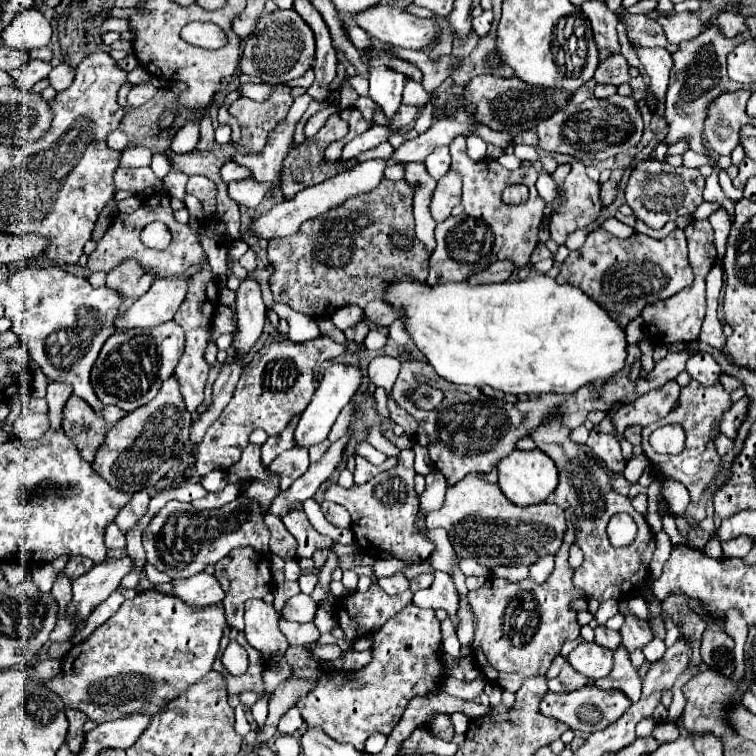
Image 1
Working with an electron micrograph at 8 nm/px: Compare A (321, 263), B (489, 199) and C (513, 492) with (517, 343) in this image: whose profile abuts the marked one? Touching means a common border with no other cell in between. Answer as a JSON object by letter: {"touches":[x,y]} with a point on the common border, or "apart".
{"A":{"touches":[392,283]},"B":{"touches":[443,282]},"C":"apart"}

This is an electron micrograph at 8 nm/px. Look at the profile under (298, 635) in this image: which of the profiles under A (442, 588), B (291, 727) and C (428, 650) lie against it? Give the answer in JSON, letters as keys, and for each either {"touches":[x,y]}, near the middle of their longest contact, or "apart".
{"A":"apart","B":"apart","C":"apart"}

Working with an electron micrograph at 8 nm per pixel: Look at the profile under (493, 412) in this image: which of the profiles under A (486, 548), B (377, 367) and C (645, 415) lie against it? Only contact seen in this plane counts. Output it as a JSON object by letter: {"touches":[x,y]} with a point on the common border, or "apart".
{"A":{"touches":[463,478]},"B":{"touches":[396,377]},"C":{"touches":[649,390]}}

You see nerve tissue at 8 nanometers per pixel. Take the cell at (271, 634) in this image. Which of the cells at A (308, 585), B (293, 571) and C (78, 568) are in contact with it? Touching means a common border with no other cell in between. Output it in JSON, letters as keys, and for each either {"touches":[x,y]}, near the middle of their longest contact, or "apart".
{"A":"apart","B":"apart","C":"apart"}

